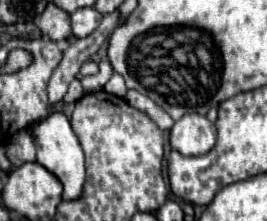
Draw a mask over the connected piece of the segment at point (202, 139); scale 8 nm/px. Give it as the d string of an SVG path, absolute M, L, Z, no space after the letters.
M186 114L170 130L170 144L184 156L206 154L216 142L216 126L202 114Z

